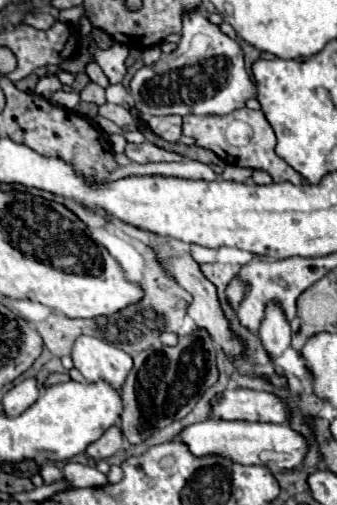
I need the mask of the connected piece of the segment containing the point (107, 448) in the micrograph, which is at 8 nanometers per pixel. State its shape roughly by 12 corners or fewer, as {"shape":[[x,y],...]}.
{"shape":[[115,424],[85,452],[93,460],[111,458],[123,448]]}

